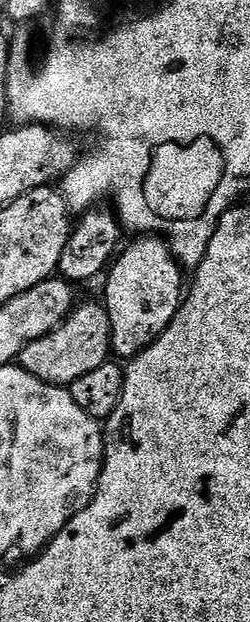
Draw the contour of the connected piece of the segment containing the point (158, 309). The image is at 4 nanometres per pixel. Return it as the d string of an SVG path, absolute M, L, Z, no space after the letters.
M142 235L134 240L138 241L130 246L127 244L117 254L105 278L104 304L112 327L110 347L119 358L125 359L139 357L150 344L162 337L176 319L184 300L184 269L174 256L173 248L158 235Z

